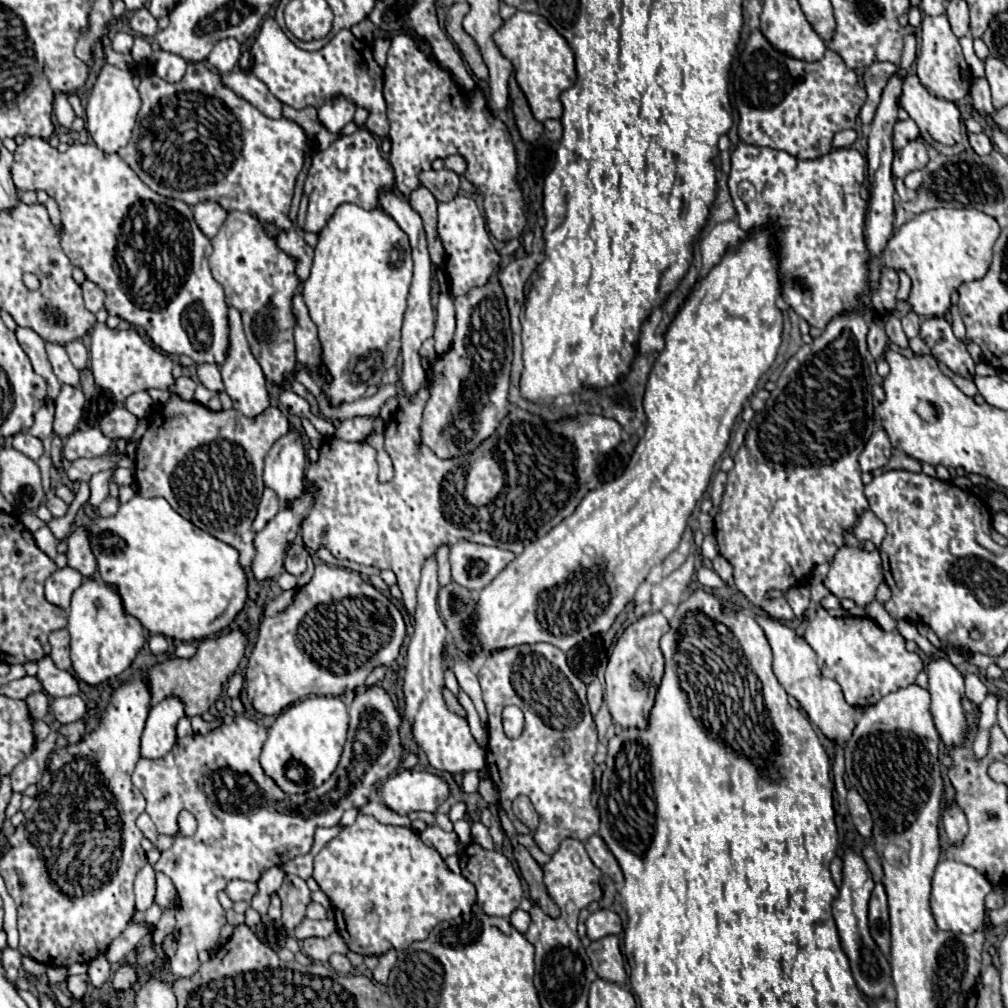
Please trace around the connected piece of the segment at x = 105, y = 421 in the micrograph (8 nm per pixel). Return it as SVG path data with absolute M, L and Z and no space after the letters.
M116 408L112 412L108 412L102 420L100 420L100 428L106 436L112 436L112 440L118 438L130 438L134 434L138 426L138 418L128 412L126 408Z

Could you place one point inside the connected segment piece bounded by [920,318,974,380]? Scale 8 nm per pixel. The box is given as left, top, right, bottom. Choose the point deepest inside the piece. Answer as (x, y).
(937, 333)

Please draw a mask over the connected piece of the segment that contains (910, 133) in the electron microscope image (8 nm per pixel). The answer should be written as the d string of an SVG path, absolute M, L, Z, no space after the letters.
M912 118L908 120L898 120L894 124L894 130L892 130L892 144L894 144L894 150L900 150L904 148L904 144L916 140L920 136L918 128L916 128L916 122Z

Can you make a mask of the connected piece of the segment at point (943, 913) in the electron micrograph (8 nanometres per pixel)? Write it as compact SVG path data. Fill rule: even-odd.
M942 860L936 866L932 878L932 914L940 930L954 932L954 934L972 934L984 924L984 896L992 890L990 882L984 874L976 872L976 868L956 862L956 860Z

